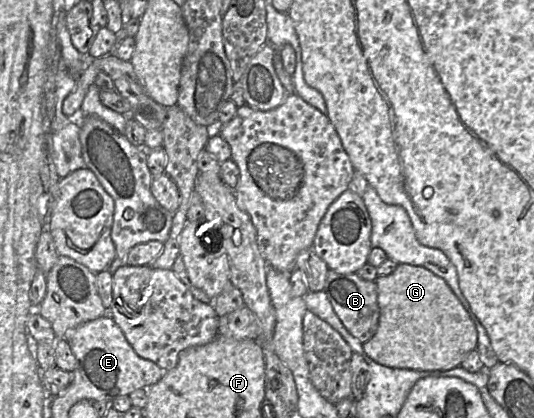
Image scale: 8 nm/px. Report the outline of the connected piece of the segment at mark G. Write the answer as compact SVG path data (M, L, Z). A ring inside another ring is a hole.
M398 264L394 272L375 279L379 307L378 328L374 336L362 344L373 361L391 368L419 371L446 371L459 367L477 347L477 330L467 311L446 281L421 266Z

